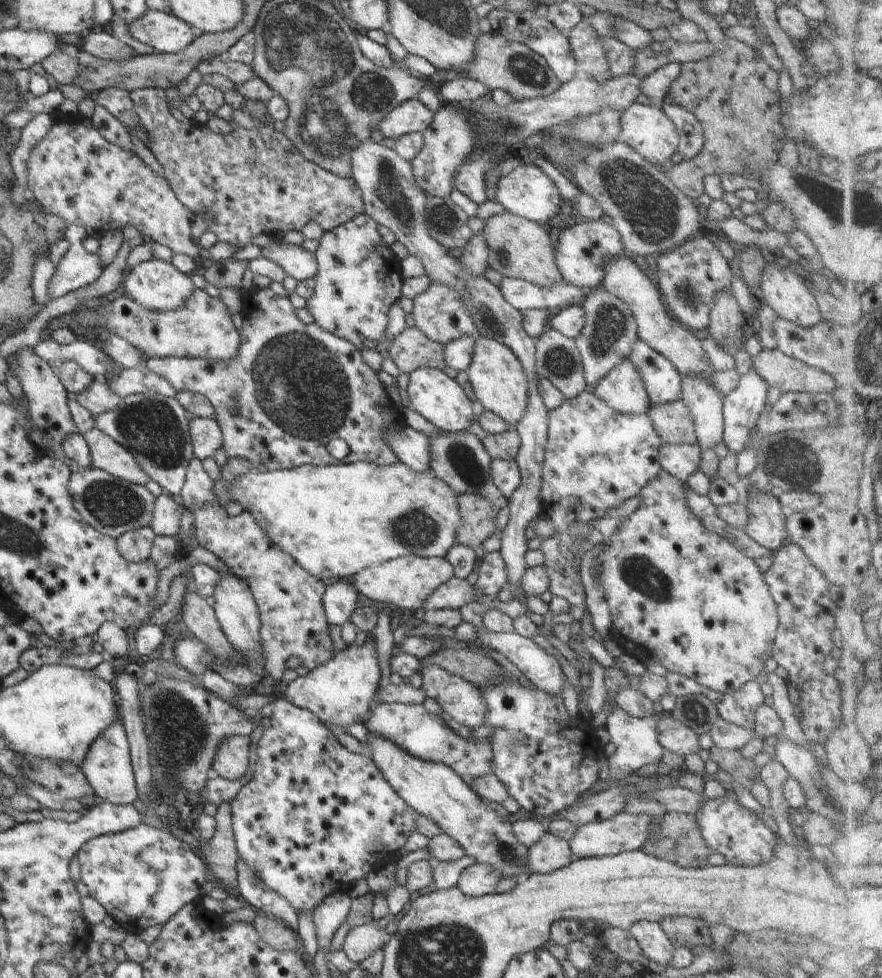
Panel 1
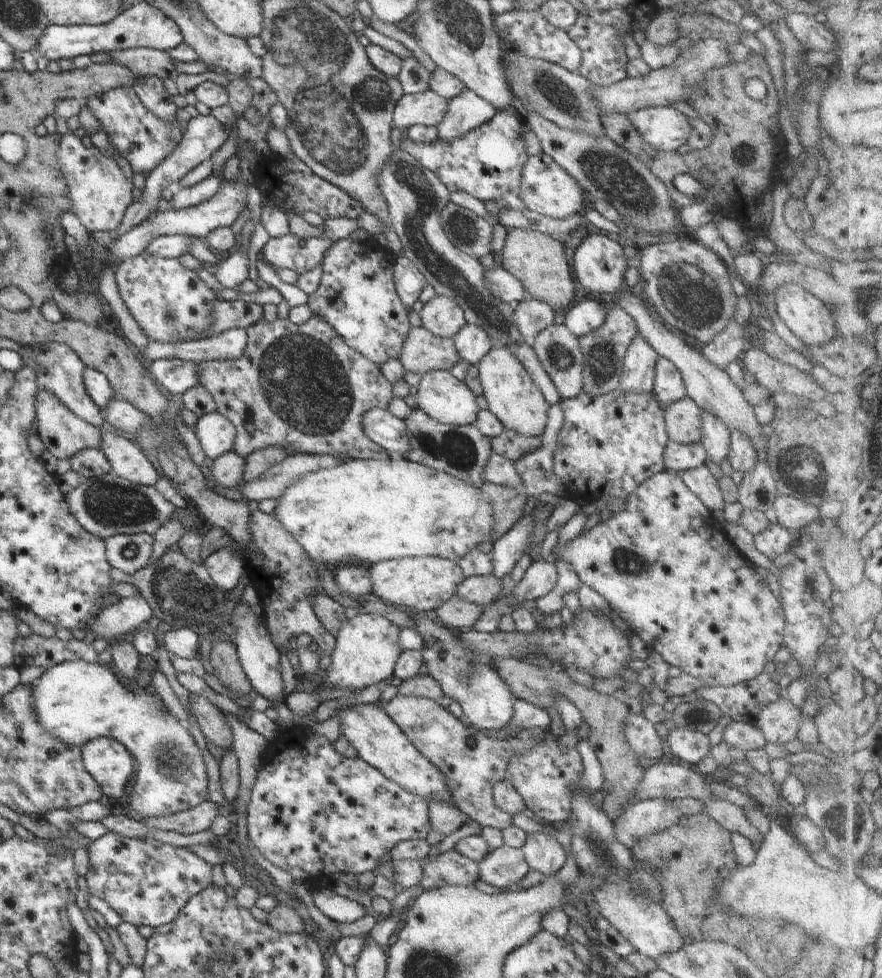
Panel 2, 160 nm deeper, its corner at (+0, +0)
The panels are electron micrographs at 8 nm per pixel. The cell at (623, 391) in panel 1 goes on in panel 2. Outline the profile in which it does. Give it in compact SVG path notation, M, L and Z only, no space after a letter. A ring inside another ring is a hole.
M638 333L623 358L619 388L633 393L652 393L655 383L655 364L661 356Z

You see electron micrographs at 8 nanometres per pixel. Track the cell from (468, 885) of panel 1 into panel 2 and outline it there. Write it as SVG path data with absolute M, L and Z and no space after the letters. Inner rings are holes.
M506 844L488 853L477 867L480 880L496 888L515 886L531 870L521 849Z

